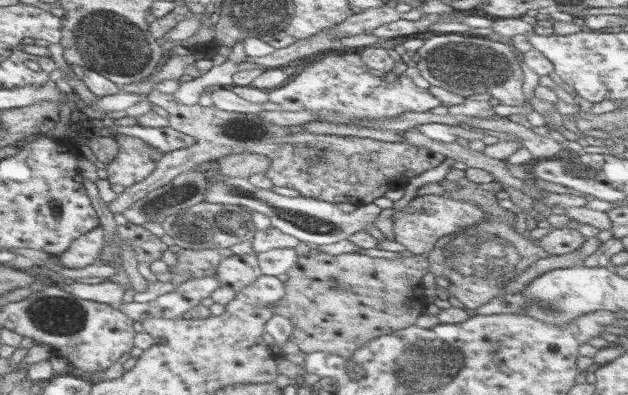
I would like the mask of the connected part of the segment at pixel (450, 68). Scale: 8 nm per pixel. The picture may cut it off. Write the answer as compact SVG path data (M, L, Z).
M448 33L431 36L424 42L416 52L421 58L417 68L421 78L425 78L431 86L439 86L463 98L487 94L505 106L519 107L525 102L522 70L505 41L491 42L486 37Z

